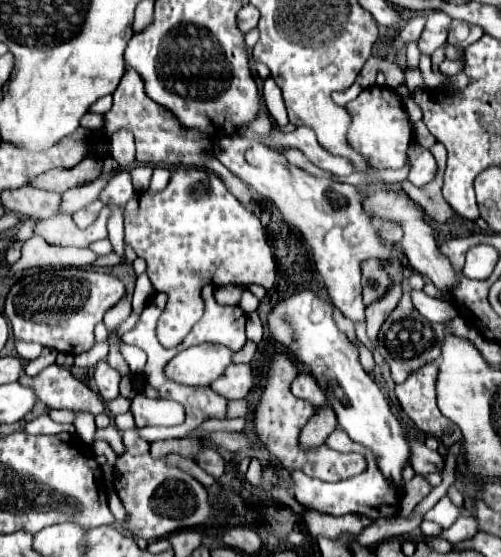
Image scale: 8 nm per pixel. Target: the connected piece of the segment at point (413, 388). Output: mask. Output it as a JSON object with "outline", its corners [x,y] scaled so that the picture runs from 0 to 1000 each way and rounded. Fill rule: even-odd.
{"outline":[[[860,650],[804,689],[788,693],[788,711],[812,747],[824,754],[828,765],[850,779],[872,783],[892,804],[920,790],[920,779],[908,761],[900,761],[872,732],[868,718],[868,671],[876,664],[876,650]]]}

